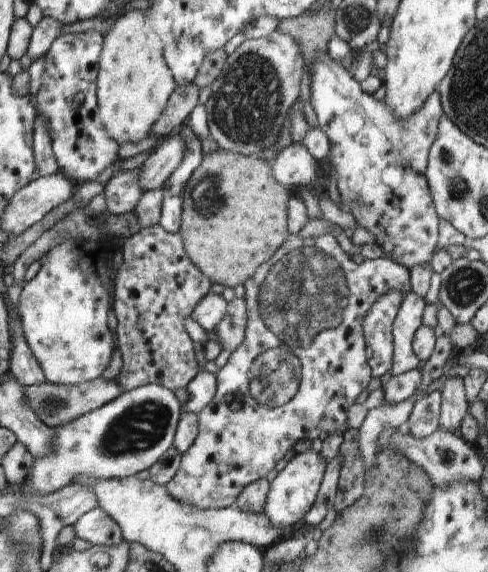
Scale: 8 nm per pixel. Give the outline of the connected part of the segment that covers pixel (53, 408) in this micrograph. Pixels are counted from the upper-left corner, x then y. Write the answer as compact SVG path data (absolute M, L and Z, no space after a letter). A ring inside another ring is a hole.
M101 377L90 380L90 382L72 386L52 384L46 381L40 385L29 385L24 387L26 404L30 406L30 410L36 414L36 418L38 418L40 422L52 429L56 428L56 426L62 426L62 424L74 422L76 418L80 418L105 406L108 402L115 400L122 394L122 388L118 386L115 379L106 380Z

